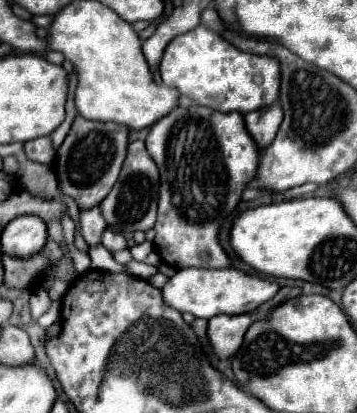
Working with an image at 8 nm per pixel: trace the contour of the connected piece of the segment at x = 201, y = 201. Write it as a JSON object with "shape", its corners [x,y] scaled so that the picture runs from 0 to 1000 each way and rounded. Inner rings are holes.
{"shape":[[[566,254],[493,259],[443,303],[426,303],[409,361],[448,409],[431,593],[454,632],[493,651],[639,646],[639,617],[611,593],[611,554],[622,530],[661,506],[728,385],[728,361],[689,312],[683,278],[616,274]]]}

